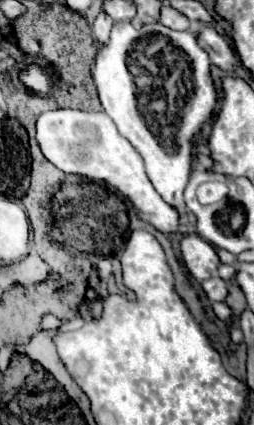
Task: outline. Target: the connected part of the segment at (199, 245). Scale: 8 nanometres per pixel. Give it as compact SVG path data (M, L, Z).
M187 234L181 240L181 258L189 274L199 282L211 278L219 268L219 258L213 246L195 234Z

